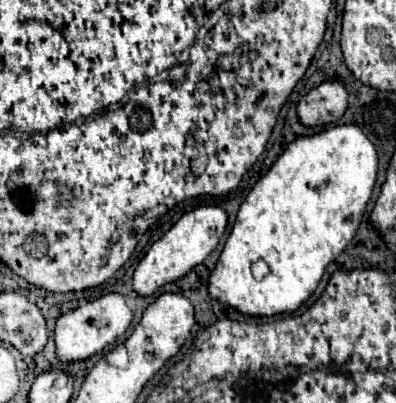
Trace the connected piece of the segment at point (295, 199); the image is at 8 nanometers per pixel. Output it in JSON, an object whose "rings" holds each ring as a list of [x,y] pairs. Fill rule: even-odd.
{"rings":[[[338,124],[338,126],[330,126],[328,130],[324,132],[318,132],[318,134],[312,134],[312,136],[298,136],[294,142],[290,142],[284,152],[280,154],[280,158],[272,164],[272,168],[268,170],[266,176],[262,176],[256,186],[250,190],[250,194],[246,196],[246,200],[242,202],[238,214],[236,214],[236,222],[232,226],[232,232],[226,240],[226,246],[220,254],[220,260],[216,264],[216,268],[212,270],[210,274],[210,296],[236,308],[238,312],[242,314],[250,314],[250,316],[274,316],[274,314],[282,314],[282,312],[296,312],[308,298],[310,294],[316,290],[318,282],[322,280],[322,274],[326,270],[326,266],[338,256],[342,254],[342,250],[352,242],[352,238],[356,236],[358,232],[358,226],[362,222],[362,216],[368,208],[368,202],[370,202],[370,196],[372,196],[372,188],[376,184],[376,174],[378,174],[378,152],[374,148],[374,144],[368,140],[368,136],[354,124]],[[258,260],[264,260],[270,268],[270,272],[262,278],[262,280],[256,280],[254,274],[252,274],[252,264],[258,262]]]}

